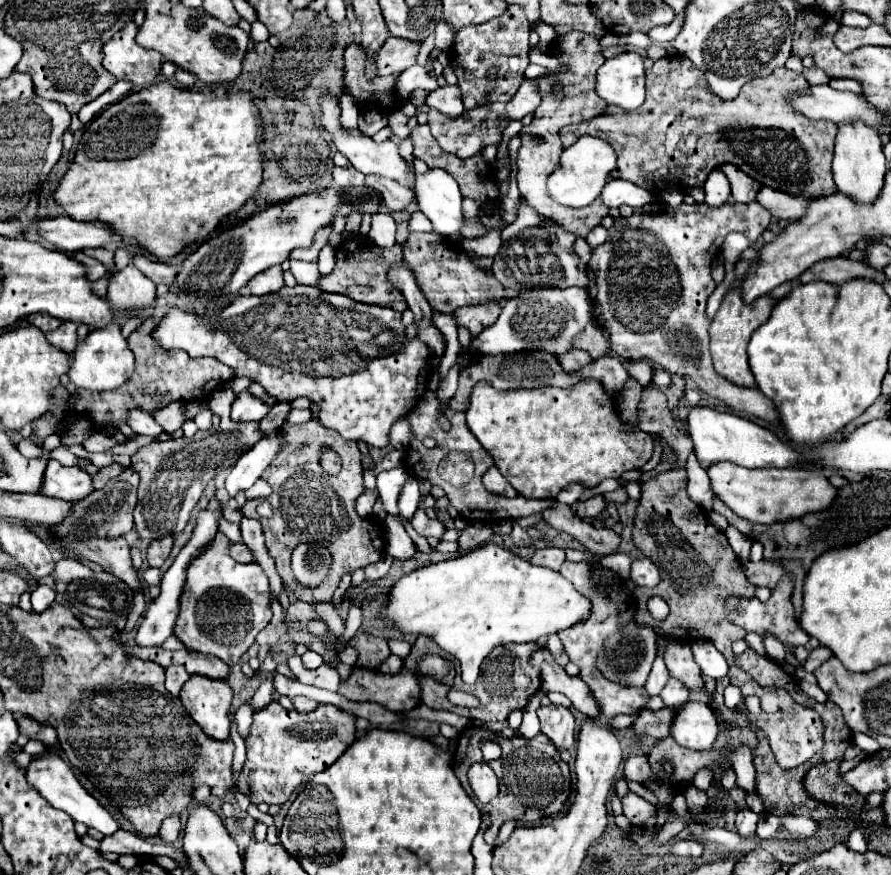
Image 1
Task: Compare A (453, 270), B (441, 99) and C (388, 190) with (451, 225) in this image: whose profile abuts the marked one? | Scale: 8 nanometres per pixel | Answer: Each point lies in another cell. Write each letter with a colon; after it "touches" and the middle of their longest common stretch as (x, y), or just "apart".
A: touches (440, 234)
B: apart
C: touches (413, 194)

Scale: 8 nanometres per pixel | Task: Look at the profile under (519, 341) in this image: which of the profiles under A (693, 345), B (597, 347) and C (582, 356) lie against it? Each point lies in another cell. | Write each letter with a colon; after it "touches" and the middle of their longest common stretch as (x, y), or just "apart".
A: touches (591, 299)
B: touches (580, 331)
C: touches (565, 350)

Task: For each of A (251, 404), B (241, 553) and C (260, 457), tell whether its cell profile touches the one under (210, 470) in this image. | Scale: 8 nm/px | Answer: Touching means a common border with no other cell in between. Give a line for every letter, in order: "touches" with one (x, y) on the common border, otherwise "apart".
A: touches (240, 421)
B: apart
C: touches (246, 452)

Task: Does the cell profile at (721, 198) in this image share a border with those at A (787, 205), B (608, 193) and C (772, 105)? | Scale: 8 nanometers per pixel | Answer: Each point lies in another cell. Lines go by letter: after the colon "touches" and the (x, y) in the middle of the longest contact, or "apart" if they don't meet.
A: apart
B: apart
C: touches (708, 175)

